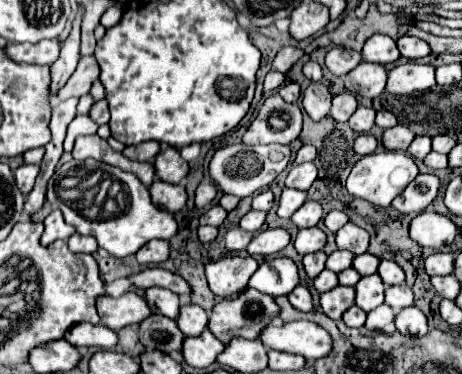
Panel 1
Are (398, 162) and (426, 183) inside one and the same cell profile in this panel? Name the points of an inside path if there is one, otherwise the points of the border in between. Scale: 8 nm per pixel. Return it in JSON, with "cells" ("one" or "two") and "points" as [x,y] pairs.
{"cells":"two","points":[[392,205],[394,198],[399,196],[419,173]]}

